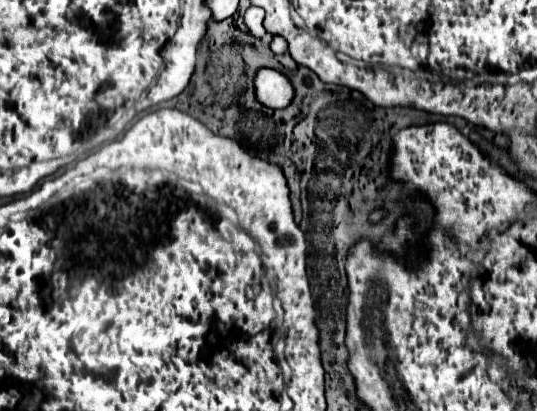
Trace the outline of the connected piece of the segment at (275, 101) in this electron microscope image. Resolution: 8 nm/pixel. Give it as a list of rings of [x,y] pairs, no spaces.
[[[260,68],[254,76],[254,90],[258,102],[270,108],[286,108],[294,96],[290,80],[272,68]]]

